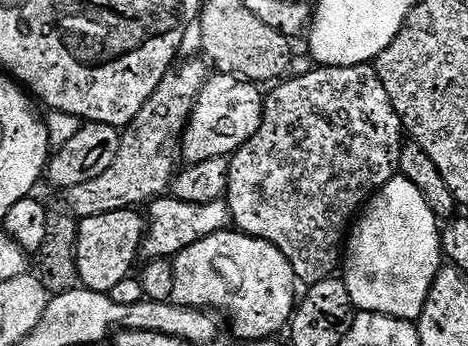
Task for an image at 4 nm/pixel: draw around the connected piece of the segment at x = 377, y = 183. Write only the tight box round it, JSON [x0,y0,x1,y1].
[225,64,405,286]

